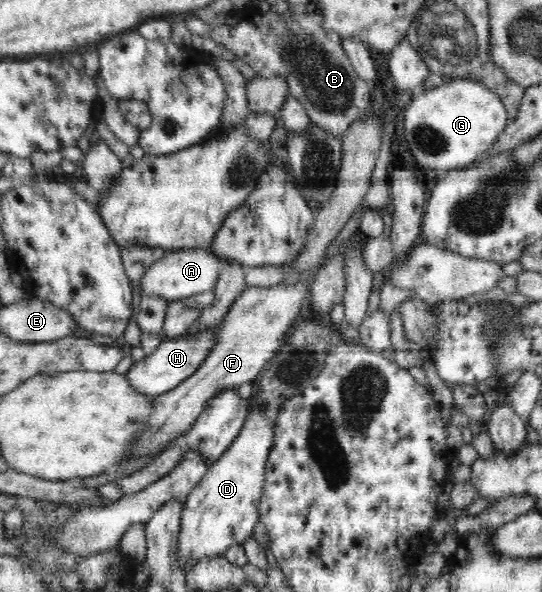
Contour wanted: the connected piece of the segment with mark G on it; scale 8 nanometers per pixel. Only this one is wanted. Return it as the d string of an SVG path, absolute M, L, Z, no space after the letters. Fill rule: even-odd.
M446 79L442 85L414 95L409 104L403 109L403 124L412 155L420 167L428 169L453 170L469 166L479 156L486 154L498 139L502 130L508 125L507 109L497 92L490 91L481 82L474 79Z

